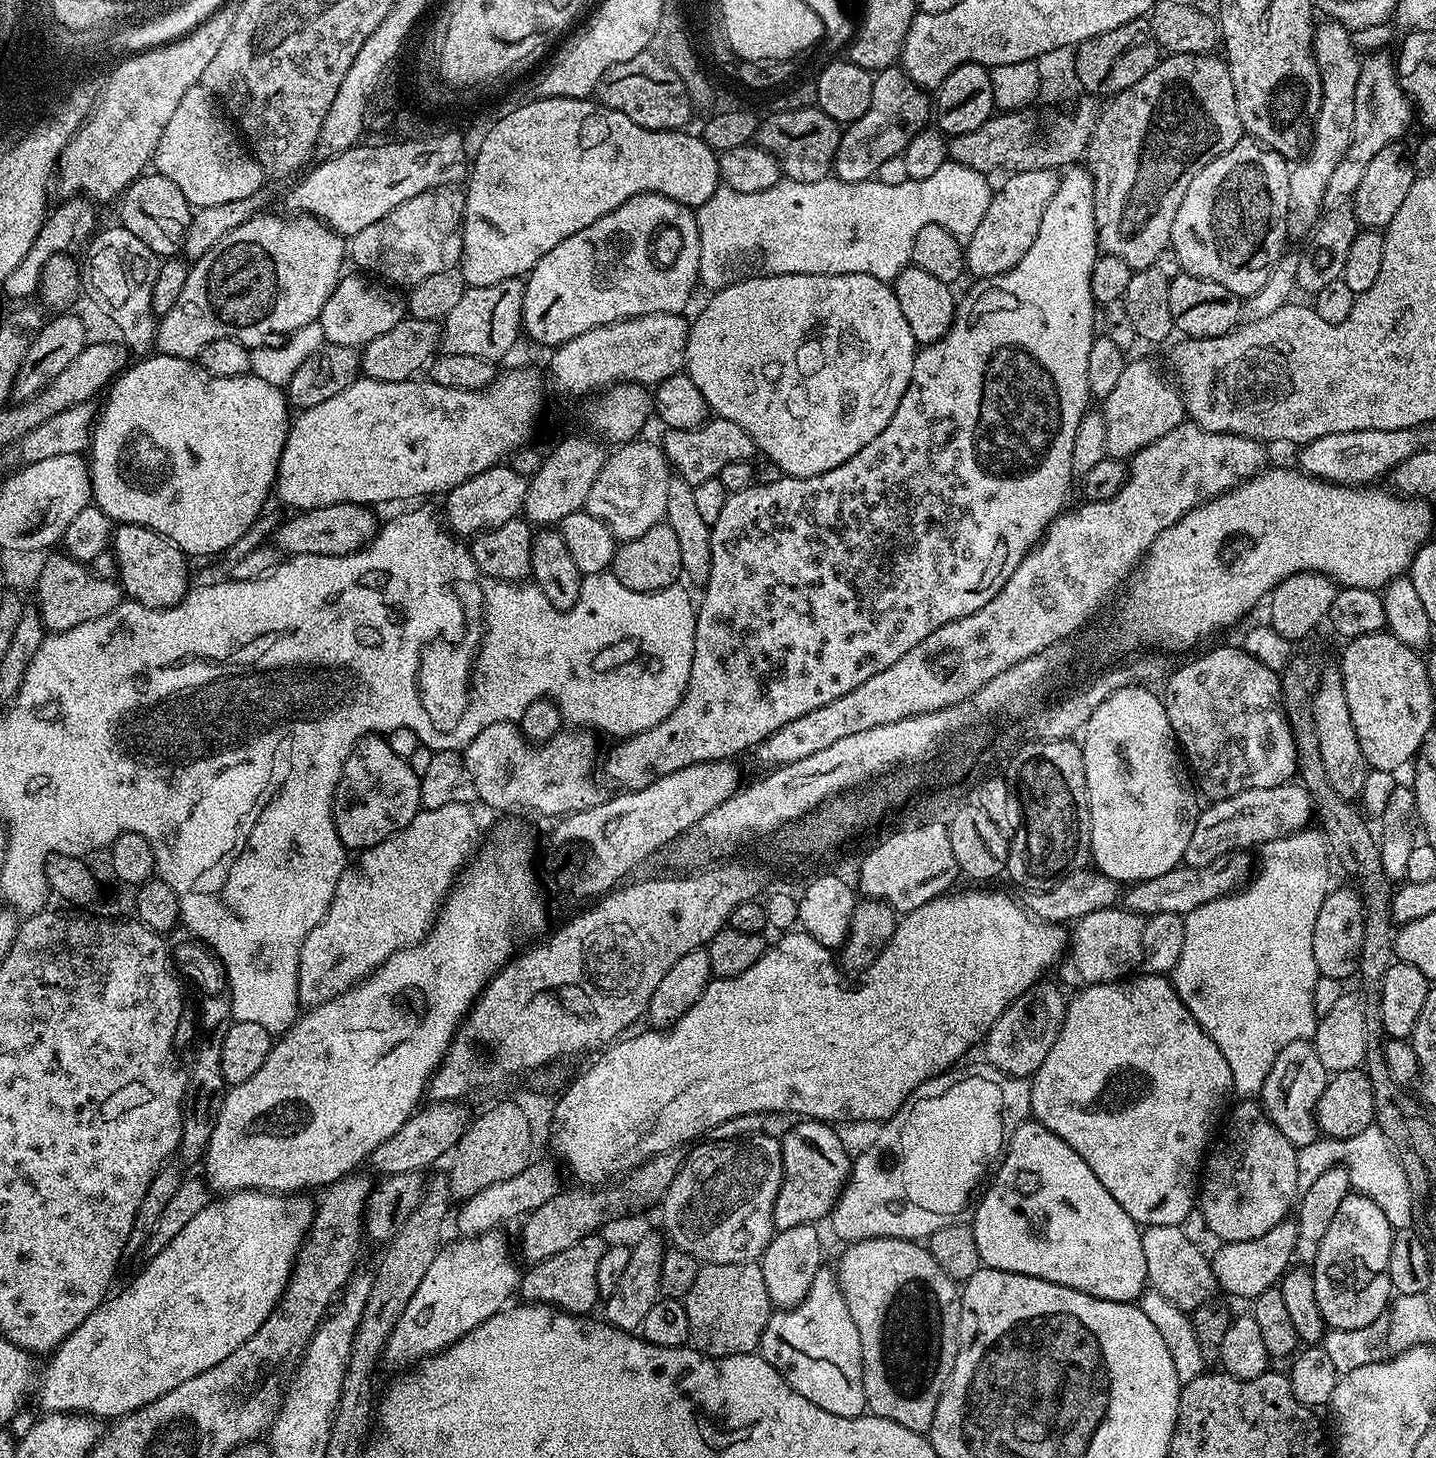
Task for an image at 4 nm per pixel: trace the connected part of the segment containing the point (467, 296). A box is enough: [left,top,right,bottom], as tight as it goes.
[440,276,524,362]

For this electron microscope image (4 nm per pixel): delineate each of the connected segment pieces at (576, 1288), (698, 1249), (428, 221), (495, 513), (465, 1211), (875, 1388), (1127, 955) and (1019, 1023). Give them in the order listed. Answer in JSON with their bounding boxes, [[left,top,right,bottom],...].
[[518,1234,609,1314],[664,1134,782,1264],[350,186,464,286],[443,466,529,538],[456,1159,562,1237],[835,1237,960,1434],[1058,906,1145,990],[982,983,1068,1078]]

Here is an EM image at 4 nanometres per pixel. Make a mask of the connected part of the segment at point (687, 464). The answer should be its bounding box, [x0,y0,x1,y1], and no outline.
[662,418,758,486]

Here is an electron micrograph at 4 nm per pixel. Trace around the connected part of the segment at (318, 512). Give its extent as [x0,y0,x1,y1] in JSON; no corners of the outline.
[274,504,378,557]

